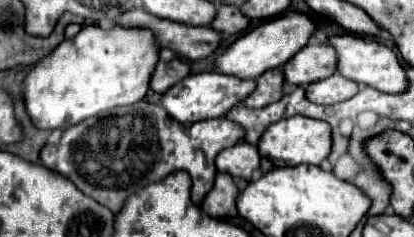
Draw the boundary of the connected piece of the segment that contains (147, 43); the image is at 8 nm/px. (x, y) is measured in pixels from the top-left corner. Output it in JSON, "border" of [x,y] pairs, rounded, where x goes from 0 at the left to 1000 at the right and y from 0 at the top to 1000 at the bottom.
{"border":[[[227,101],[203,110],[179,160],[145,177],[116,236],[77,270],[72,304],[58,321],[58,456],[77,523],[97,549],[135,549],[193,523],[242,473],[338,430],[357,388],[357,321],[367,321],[367,287],[377,278],[382,211],[357,127],[290,110],[251,127]]]}

